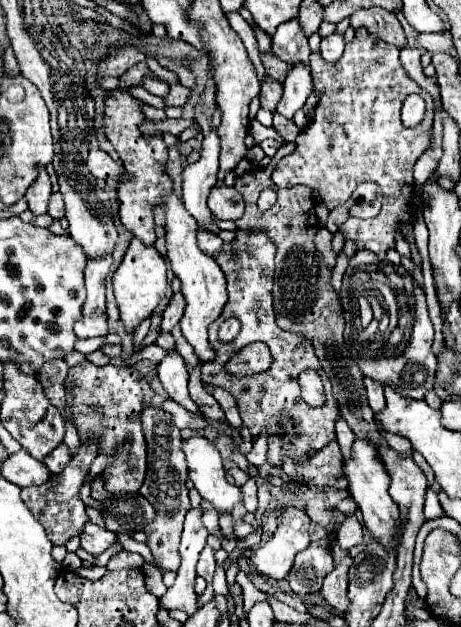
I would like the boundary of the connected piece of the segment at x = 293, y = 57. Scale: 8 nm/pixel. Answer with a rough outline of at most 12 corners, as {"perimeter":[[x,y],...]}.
{"perimeter":[[298,17],[280,25],[272,51],[286,63],[306,63],[311,50]]}

